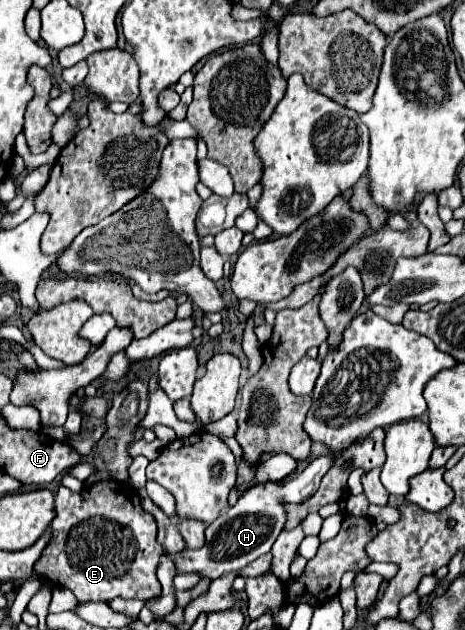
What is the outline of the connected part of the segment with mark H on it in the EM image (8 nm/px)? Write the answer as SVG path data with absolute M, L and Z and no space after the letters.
M320 456L314 462L308 464L308 468L290 480L288 484L276 484L276 482L266 482L258 484L244 494L240 494L238 502L228 508L216 522L212 522L206 528L206 544L202 550L184 550L182 554L176 556L176 568L180 572L200 572L202 576L208 578L220 578L228 572L242 570L246 564L256 560L258 556L270 552L276 536L282 532L284 522L286 522L286 512L282 510L282 502L304 502L310 498L320 484L320 478L328 472L332 464L330 456Z

